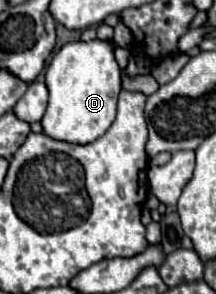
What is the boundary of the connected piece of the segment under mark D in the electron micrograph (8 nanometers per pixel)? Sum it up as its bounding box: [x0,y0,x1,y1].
[41,22,133,144]

